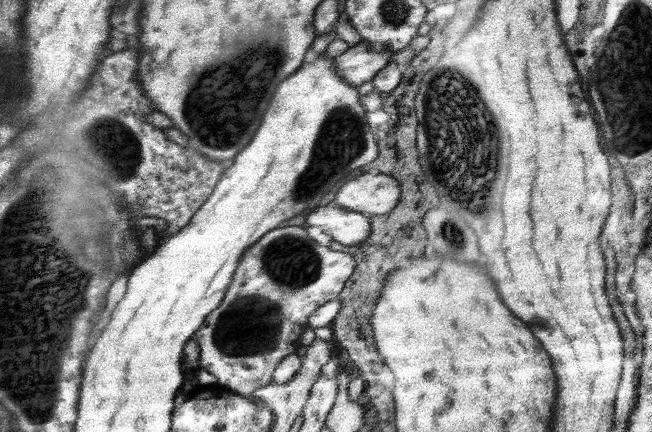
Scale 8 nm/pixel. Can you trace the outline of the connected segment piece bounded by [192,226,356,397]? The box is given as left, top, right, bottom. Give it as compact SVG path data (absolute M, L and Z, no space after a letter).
M276 227L267 232L242 254L222 304L206 316L204 324L192 336L199 346L198 369L207 370L218 379L216 390L250 397L258 388L272 381L276 366L286 356L297 352L301 334L309 328L310 314L325 302L339 296L355 268L356 261L350 253L316 244L308 237L305 228Z

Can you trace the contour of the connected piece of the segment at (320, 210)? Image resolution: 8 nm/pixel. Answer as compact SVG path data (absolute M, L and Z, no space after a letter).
M322 202L306 217L306 224L319 226L326 234L343 245L362 243L370 235L370 220L355 210L332 207Z

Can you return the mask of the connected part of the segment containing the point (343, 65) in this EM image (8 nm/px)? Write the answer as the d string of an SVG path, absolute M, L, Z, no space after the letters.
M360 42L334 57L334 70L346 84L356 87L372 80L390 62L389 51Z

